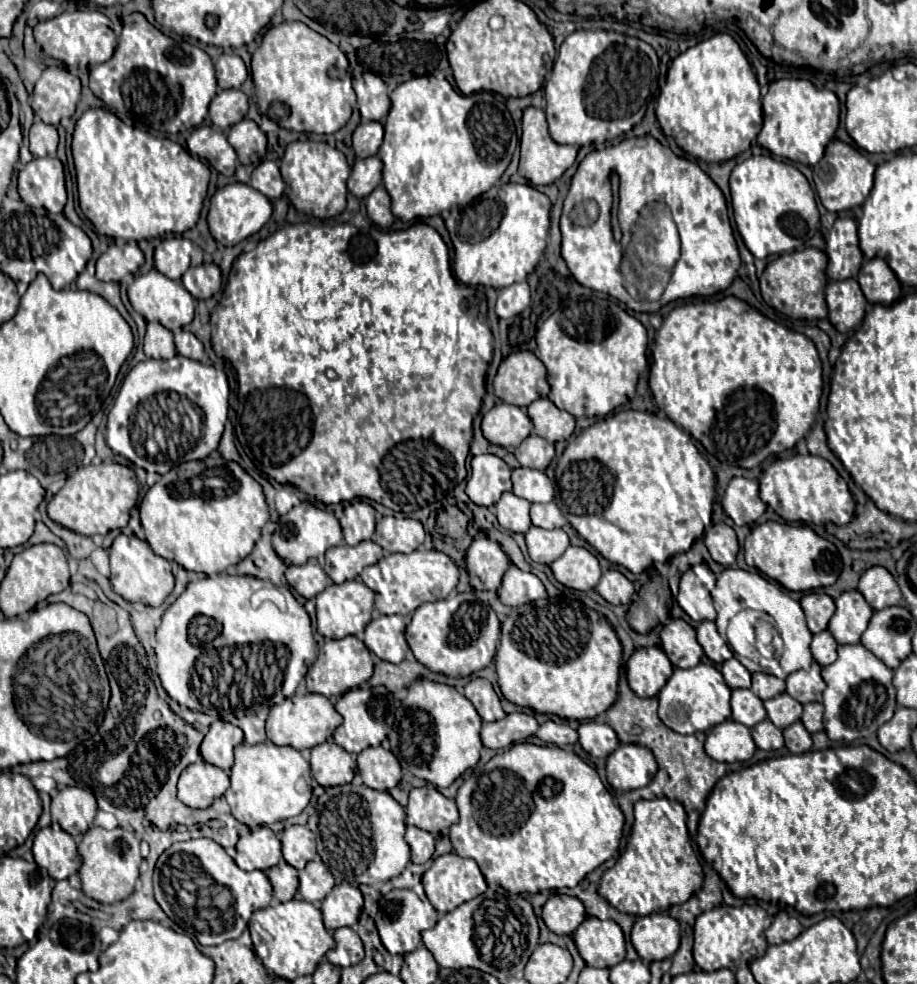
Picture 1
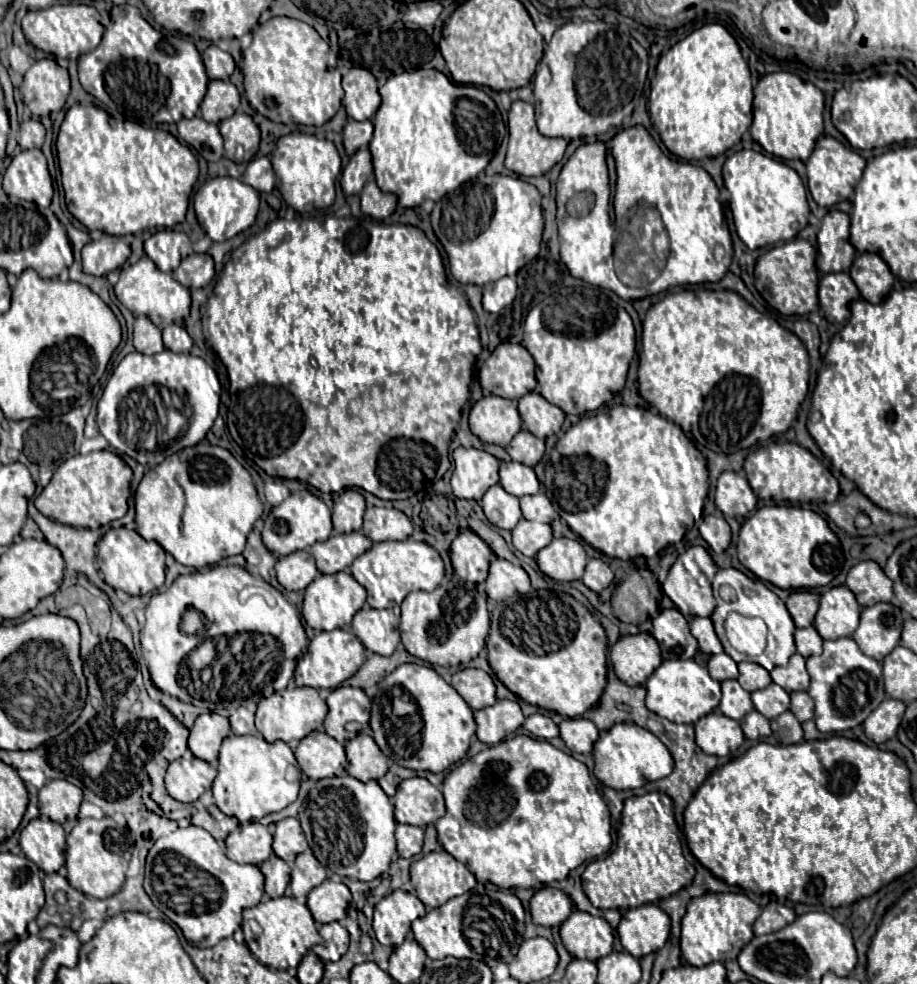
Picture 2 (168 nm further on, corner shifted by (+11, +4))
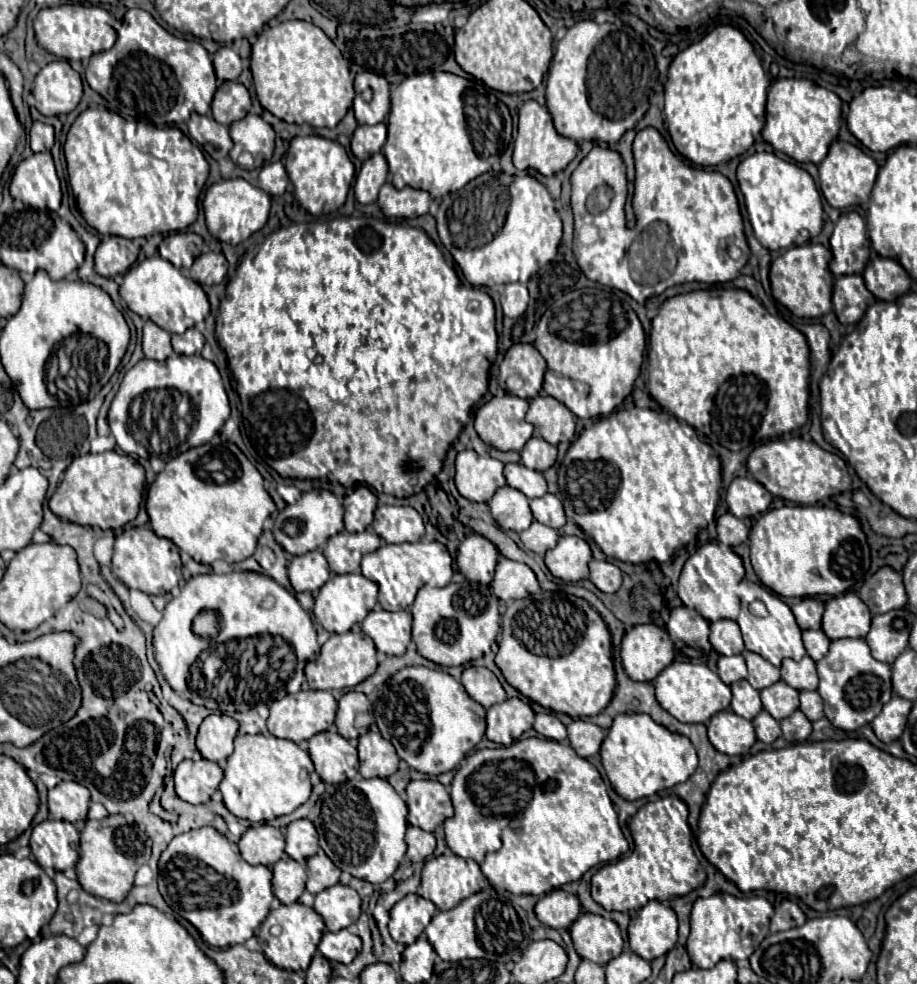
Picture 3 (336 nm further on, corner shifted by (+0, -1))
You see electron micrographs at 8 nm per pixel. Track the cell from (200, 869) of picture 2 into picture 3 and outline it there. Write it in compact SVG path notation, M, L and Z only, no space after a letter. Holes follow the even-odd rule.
M213 827L191 829L189 833L177 835L167 845L167 849L161 853L159 859L159 891L163 899L167 899L167 905L175 913L185 917L189 923L193 923L199 929L203 941L213 947L229 947L251 939L255 929L267 917L271 903L275 899L271 891L271 871L263 865L249 865L241 857L239 847Z

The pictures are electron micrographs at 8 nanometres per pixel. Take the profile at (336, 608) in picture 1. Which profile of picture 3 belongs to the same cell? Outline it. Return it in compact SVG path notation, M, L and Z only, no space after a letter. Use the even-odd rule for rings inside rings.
M349 573L349 575L333 575L315 597L315 619L323 625L329 633L345 633L355 623L361 623L365 615L375 607L377 603L377 585L369 579L365 579L361 573Z

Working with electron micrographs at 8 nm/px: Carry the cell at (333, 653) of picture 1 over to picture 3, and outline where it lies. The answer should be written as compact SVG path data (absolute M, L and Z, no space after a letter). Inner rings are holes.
M347 631L347 633L333 633L329 641L321 647L319 657L305 665L305 677L311 689L351 689L365 681L369 675L375 673L377 667L377 649L371 637L363 631Z

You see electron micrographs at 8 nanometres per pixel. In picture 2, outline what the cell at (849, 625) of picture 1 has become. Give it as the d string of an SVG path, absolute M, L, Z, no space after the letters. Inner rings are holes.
M836 586L822 594L814 626L824 640L852 636L858 628L860 610L862 606L856 602L856 596L846 586Z

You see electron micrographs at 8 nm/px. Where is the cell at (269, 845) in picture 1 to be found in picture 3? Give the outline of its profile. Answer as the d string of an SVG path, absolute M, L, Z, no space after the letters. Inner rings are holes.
M255 823L239 839L239 851L249 865L273 865L285 851L285 835L267 823Z

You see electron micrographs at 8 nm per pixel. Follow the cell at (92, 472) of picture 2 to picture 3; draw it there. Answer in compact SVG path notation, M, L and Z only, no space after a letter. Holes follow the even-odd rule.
M107 416L104 420L102 417L97 419L98 438L91 442L90 452L75 457L73 463L65 469L63 481L49 499L49 509L55 511L55 515L59 515L61 519L67 519L71 523L89 527L97 525L105 531L123 527L125 523L137 517L139 505L144 498L146 478L143 467L131 455L121 455L126 453L120 447L115 450L117 446L115 437L111 433L101 431L111 431Z

